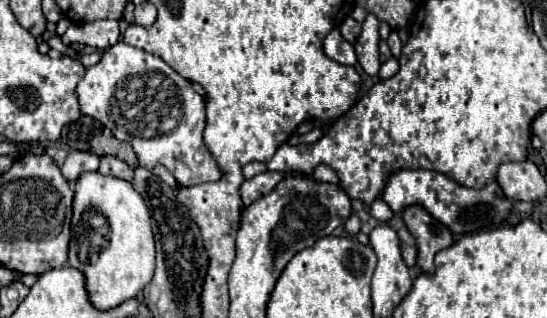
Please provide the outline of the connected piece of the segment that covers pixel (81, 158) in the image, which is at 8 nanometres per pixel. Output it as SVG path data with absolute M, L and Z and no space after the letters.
M70 152L62 164L62 174L66 180L74 182L82 172L88 170L98 170L100 164L100 156L96 156L94 152Z

